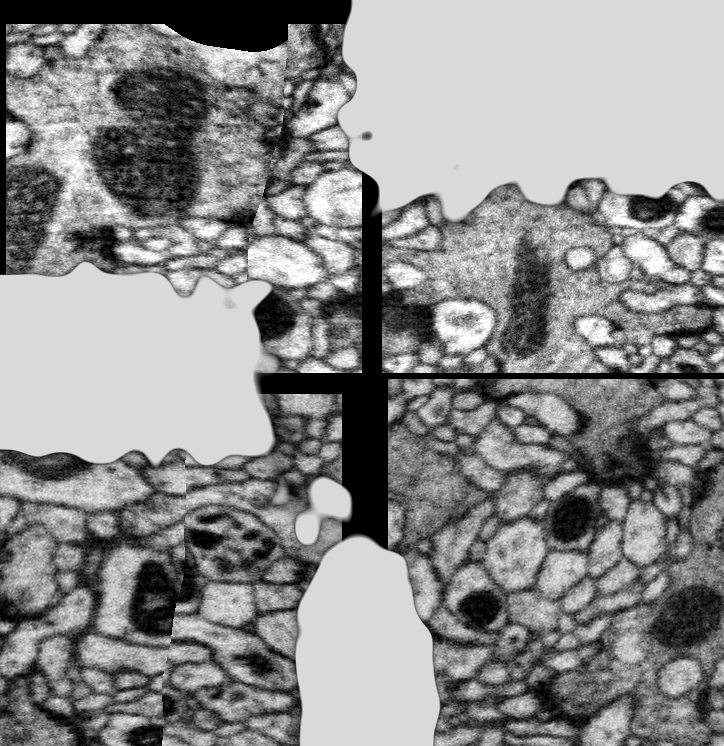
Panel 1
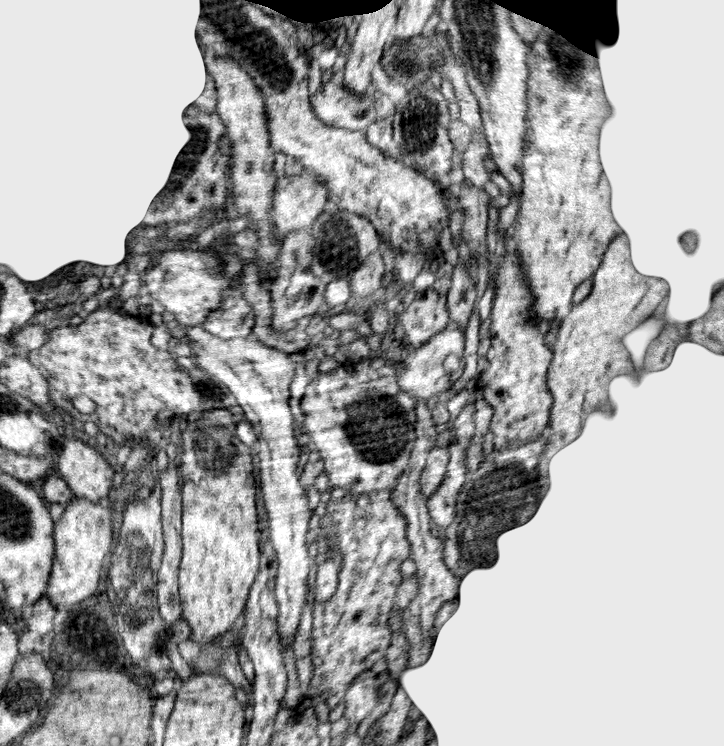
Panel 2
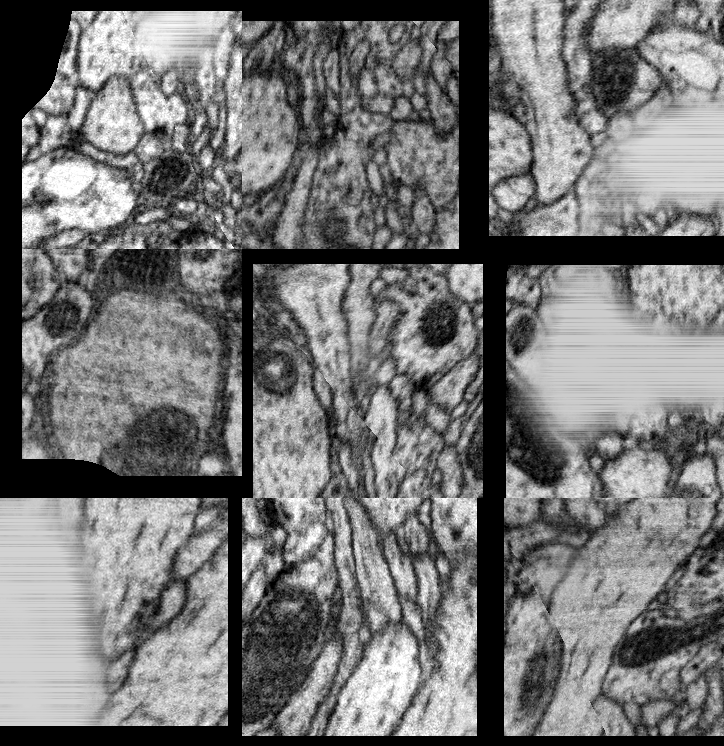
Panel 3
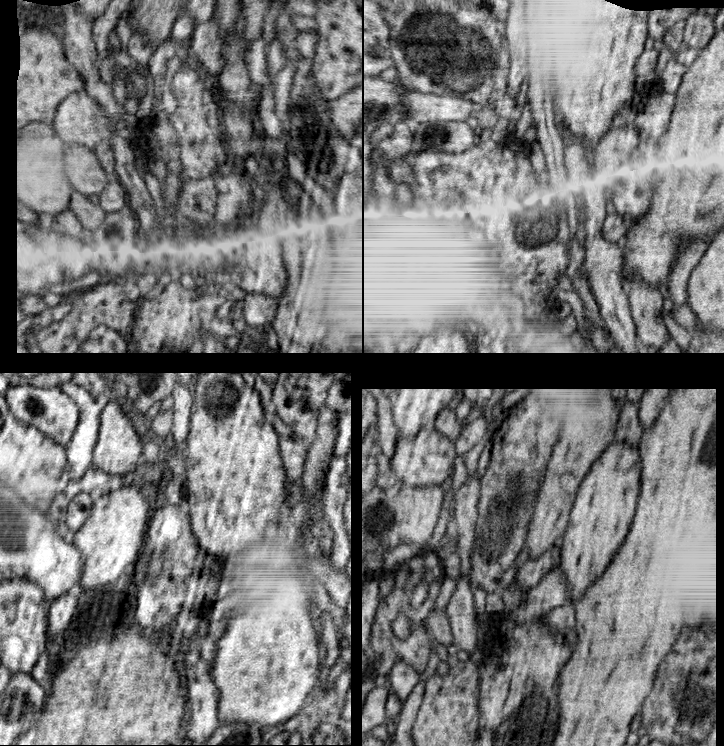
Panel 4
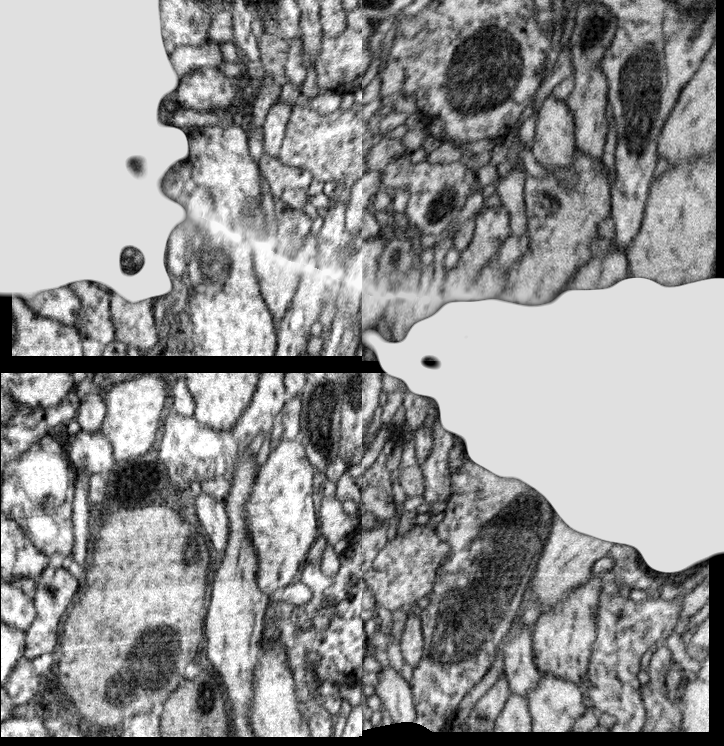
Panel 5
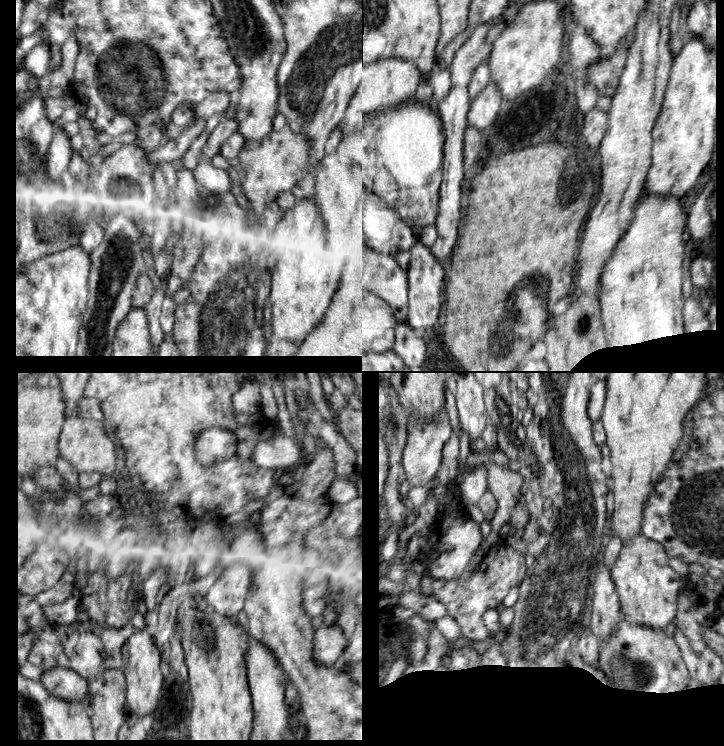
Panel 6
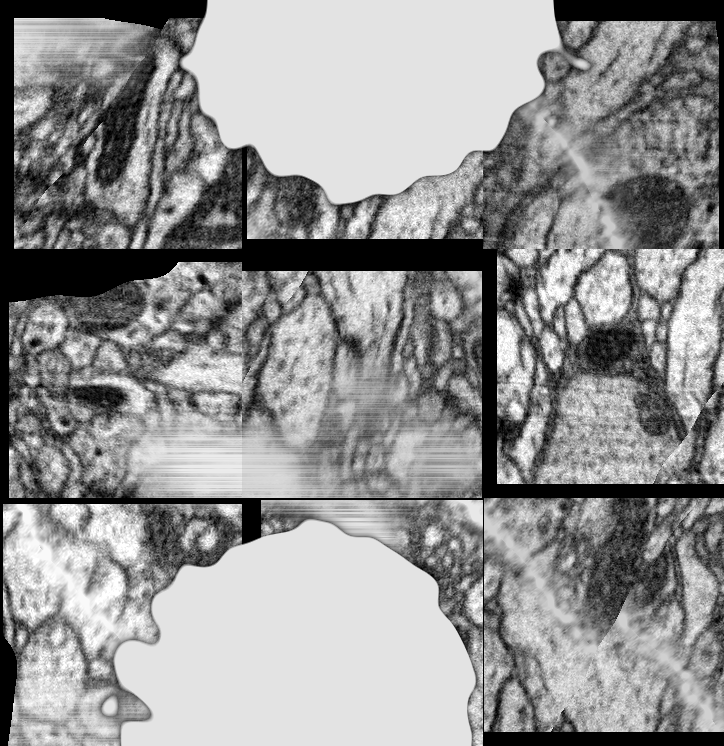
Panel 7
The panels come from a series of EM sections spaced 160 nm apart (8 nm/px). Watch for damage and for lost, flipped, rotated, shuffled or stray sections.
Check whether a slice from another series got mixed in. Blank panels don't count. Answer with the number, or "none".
1

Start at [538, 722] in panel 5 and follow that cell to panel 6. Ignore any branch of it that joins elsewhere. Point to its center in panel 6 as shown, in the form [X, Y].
[645, 663]

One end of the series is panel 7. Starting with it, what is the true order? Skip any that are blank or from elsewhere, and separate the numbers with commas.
7, 6, 5, 4, 3, 2

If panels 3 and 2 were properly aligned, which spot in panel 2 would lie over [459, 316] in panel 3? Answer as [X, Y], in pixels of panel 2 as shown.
[402, 435]

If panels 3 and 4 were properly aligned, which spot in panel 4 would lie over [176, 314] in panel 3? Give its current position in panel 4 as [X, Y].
[131, 668]

